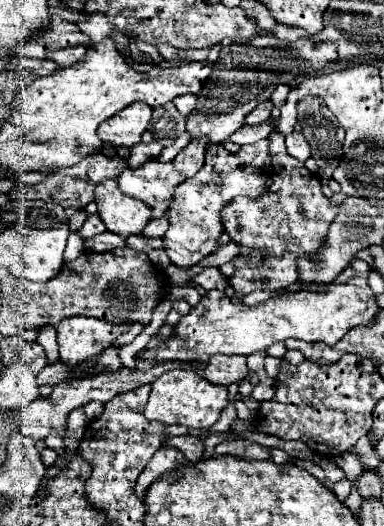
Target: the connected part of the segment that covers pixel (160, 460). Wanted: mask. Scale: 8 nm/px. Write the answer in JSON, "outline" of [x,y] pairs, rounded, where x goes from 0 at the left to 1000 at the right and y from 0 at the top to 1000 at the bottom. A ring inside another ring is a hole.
{"outline":[[[424,846],[424,850],[398,865],[398,873],[393,873],[388,884],[372,892],[372,899],[362,903],[357,922],[352,922],[357,945],[372,949],[383,926],[393,922],[393,914],[404,914],[419,899],[430,899],[430,895],[440,895],[440,892],[451,892],[456,884],[471,884],[471,880],[482,880],[477,861],[471,861],[466,854],[456,854],[456,850]]]}

